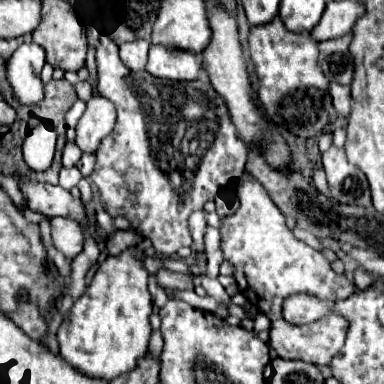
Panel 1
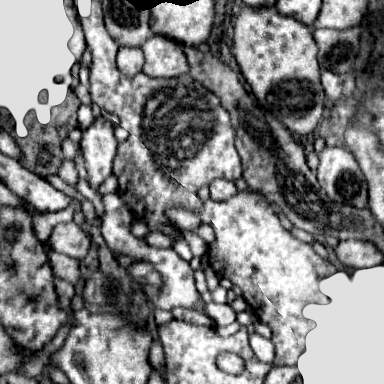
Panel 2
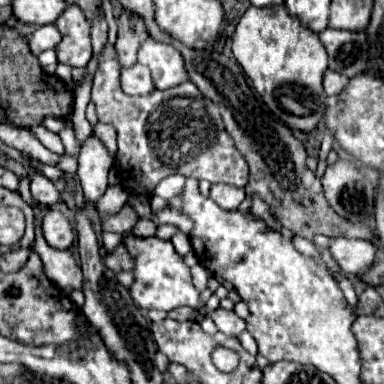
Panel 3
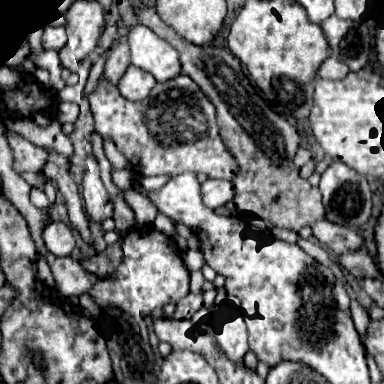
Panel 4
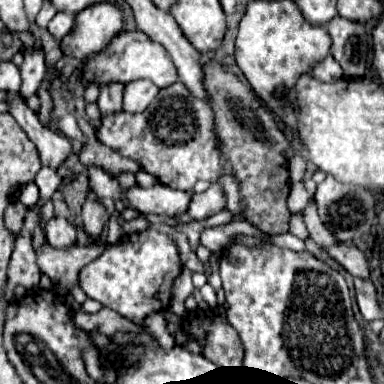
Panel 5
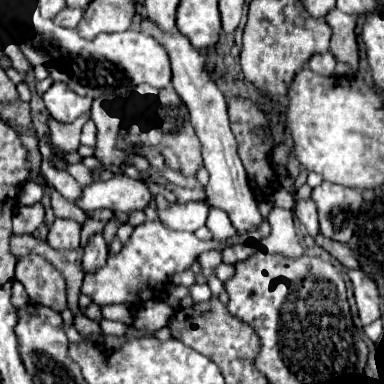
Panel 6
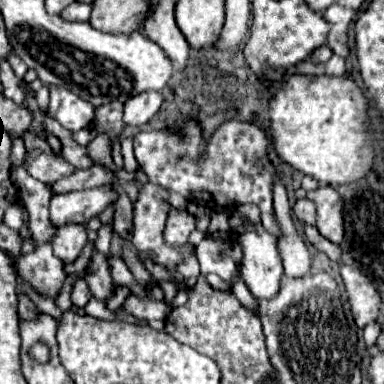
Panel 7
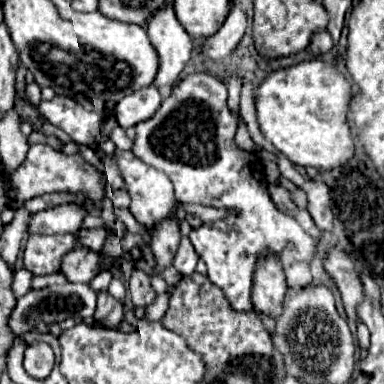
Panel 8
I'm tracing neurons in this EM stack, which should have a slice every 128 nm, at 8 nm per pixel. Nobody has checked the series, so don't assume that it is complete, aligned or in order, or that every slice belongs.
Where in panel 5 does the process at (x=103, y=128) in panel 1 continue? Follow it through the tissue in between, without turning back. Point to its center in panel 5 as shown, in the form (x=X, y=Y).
(x=94, y=216)

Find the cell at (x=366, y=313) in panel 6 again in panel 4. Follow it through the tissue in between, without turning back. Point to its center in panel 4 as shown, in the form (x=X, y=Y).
(x=377, y=290)

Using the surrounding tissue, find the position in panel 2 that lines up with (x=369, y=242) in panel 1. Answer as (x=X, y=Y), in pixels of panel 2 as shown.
(x=364, y=236)

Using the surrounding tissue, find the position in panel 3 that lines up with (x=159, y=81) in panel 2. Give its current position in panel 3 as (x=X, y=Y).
(x=164, y=87)

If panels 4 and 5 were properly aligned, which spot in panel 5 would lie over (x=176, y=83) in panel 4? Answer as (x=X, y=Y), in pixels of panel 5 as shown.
(x=177, y=89)

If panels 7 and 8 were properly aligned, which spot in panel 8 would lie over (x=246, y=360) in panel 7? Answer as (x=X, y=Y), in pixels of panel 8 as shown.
(x=244, y=352)

